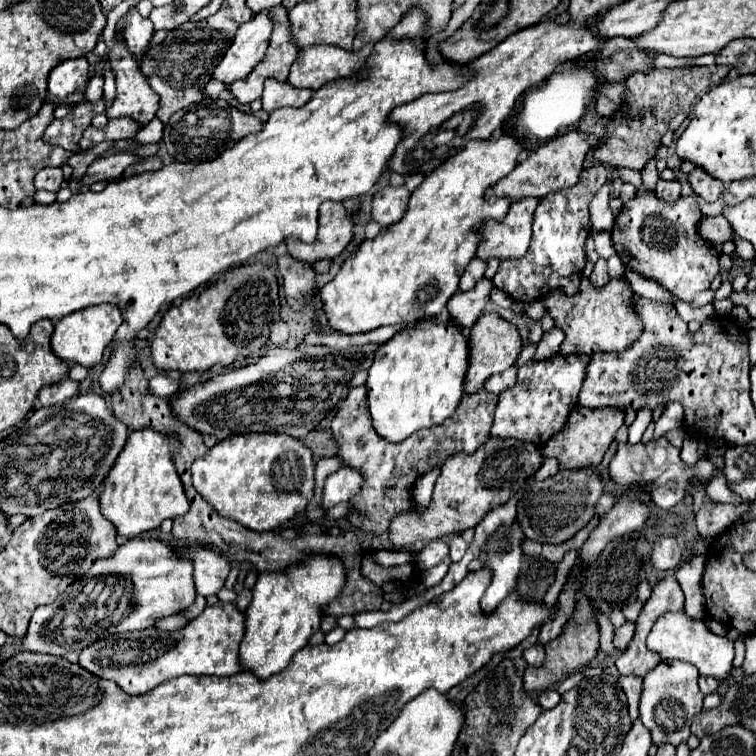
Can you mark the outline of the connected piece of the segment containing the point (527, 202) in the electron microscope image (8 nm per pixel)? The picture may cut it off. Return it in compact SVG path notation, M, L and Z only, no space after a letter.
M521 198L511 204L509 214L503 222L487 222L485 224L485 240L477 250L479 258L521 258L529 248L531 238L531 222L533 212L541 200L537 198Z

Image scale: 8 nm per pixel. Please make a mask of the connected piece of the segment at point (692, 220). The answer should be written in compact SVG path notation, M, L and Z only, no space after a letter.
M641 184L635 198L627 200L615 218L611 232L615 252L629 270L659 282L675 298L691 302L695 294L709 290L713 278L721 270L717 250L697 234L699 220L701 212L693 196L683 196L681 200L669 204Z

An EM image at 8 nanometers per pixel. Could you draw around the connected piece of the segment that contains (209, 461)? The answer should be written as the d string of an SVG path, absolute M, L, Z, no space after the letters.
M245 434L215 444L191 466L193 486L221 514L255 532L273 532L303 512L315 494L311 450L287 434Z

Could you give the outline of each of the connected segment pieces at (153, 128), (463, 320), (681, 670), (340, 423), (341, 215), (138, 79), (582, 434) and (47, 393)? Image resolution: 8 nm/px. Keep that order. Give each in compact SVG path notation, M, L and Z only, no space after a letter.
M154 117L132 139L141 144L157 143L162 139L164 124L159 118Z
M483 276L475 284L473 290L453 294L453 298L447 304L451 318L455 322L459 322L463 328L471 328L477 322L477 318L483 314L483 308L489 302L489 296L491 296L491 290L493 288L495 286L493 286L491 278Z
M661 662L653 672L643 678L641 694L641 722L651 732L655 744L673 744L679 746L691 736L693 718L703 708L703 694L699 690L699 670L685 662Z
M513 366L501 374L493 374L493 378L489 378L489 382L485 382L479 392L465 394L465 402L461 402L457 414L453 414L453 418L449 418L445 424L429 430L419 430L405 442L395 444L387 442L385 438L381 440L381 436L375 432L367 406L365 386L351 388L331 422L331 432L337 444L337 458L345 468L353 468L363 476L361 490L349 500L351 508L347 520L369 536L387 534L389 522L413 508L413 486L423 474L439 468L441 458L449 458L455 452L475 452L481 444L487 442L499 394L503 390L509 390L517 382L517 370L519 368Z
M323 202L319 218L319 234L313 244L303 244L297 238L287 240L287 252L301 262L319 262L337 258L353 238L353 222L341 204Z
M115 34L115 46L109 52L109 64L117 82L117 98L107 110L107 116L129 116L141 124L147 124L159 108L159 98L153 90L149 90L149 82L139 68L139 60L133 58L121 34Z
M575 406L569 414L569 422L559 430L549 442L541 448L543 456L553 456L559 460L561 470L571 468L585 468L585 466L597 466L601 464L609 444L613 442L617 430L625 424L625 412L619 408L601 408L601 410L589 410Z
M65 378L57 384L43 388L39 394L39 402L41 402L41 406L55 406L55 404L63 404L63 402L71 400L77 394L79 394L79 382Z

